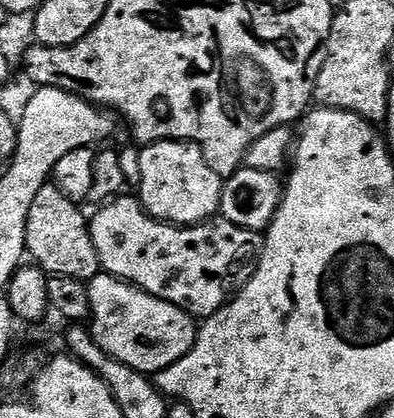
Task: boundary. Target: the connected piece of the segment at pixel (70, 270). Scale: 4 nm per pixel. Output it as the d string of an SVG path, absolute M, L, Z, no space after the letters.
M46 186L35 194L35 202L31 202L27 214L27 230L25 231L25 251L31 257L32 263L49 276L66 276L76 280L90 281L102 271L93 239L89 237L90 221L81 213L82 209L68 200L55 186Z

